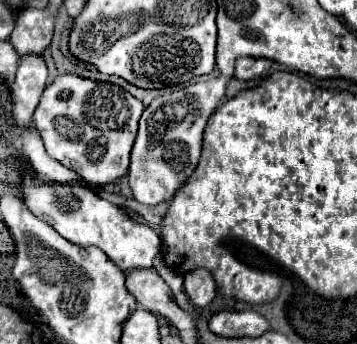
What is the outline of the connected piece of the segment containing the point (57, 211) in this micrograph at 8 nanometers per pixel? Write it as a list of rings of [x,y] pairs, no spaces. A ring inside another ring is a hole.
[[[26,172],[22,194],[28,210],[32,210],[36,218],[50,224],[62,238],[72,244],[100,248],[122,270],[150,268],[154,256],[162,248],[162,242],[152,228],[130,220],[122,208],[110,204],[108,200],[100,198],[94,190],[84,188],[82,184],[42,182],[34,174]]]

